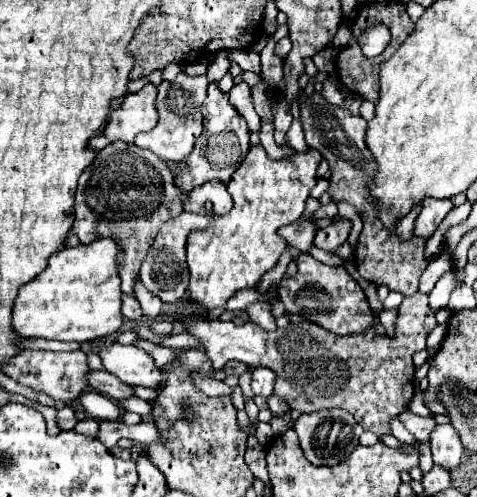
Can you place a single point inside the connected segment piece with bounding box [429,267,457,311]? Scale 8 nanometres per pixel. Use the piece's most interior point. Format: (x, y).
(438, 298)

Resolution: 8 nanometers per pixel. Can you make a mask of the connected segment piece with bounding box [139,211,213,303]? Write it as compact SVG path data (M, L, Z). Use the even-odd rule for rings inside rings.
M183 211L179 217L173 217L167 223L163 223L163 227L159 229L153 245L149 247L149 255L145 257L145 263L141 265L139 277L141 277L141 283L161 301L171 303L171 301L179 301L185 297L190 278L189 269L185 267L187 237L195 229L205 229L211 221L213 221L211 211L207 211L207 215Z

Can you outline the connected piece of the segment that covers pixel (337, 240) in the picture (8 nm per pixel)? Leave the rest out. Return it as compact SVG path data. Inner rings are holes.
M339 217L339 219L335 219L329 227L317 231L317 235L315 235L315 245L317 245L319 249L333 251L333 249L337 249L339 245L343 245L343 243L347 241L351 229L351 221L345 219L345 217Z

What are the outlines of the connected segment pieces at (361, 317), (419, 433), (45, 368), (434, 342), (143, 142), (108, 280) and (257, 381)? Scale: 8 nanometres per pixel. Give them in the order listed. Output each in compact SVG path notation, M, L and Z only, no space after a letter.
M301 253L295 261L299 265L297 275L283 279L277 289L287 315L303 315L307 321L313 321L339 337L359 335L373 327L373 311L365 299L363 289L343 267L323 265L309 253Z
M405 409L401 415L399 415L401 423L405 425L405 429L409 433L413 433L413 437L419 441L419 443L425 443L429 441L429 435L433 431L433 427L437 425L431 417L419 417L415 413L411 413L409 409Z
M79 349L73 353L53 353L53 351L21 351L5 367L1 367L5 375L27 385L39 393L45 393L53 399L65 401L67 405L73 403L81 391L87 387L87 355Z
M437 325L435 329L433 329L433 331L431 331L427 336L426 346L427 347L440 346L446 334L447 334L447 327Z
M179 73L175 81L163 81L159 85L159 95L157 95L157 111L159 111L159 123L147 131L135 137L135 145L141 149L149 149L153 151L157 157L161 157L163 161L169 163L179 163L185 161L187 155L193 151L195 139L201 135L203 131L203 115L201 115L201 105L203 99L207 95L207 77L199 75L199 77L189 77Z
M99 239L89 245L77 245L57 251L49 257L47 267L29 283L19 289L19 295L13 305L13 329L19 337L43 337L57 341L93 341L99 337L107 337L121 329L121 279L115 271L115 261L121 249L111 239Z
M267 367L253 369L253 373L251 373L251 387L253 387L255 395L269 397L273 393L273 383L275 383L275 373L271 369L267 369Z

